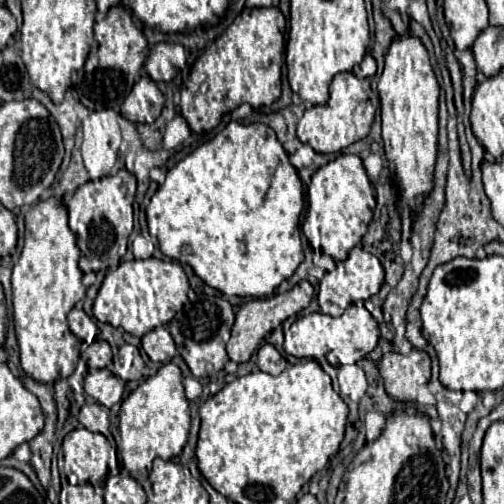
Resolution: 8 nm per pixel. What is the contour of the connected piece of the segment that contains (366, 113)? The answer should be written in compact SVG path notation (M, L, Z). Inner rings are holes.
M340 72L330 84L330 100L322 106L312 106L304 112L298 122L298 138L304 144L310 144L316 152L334 154L350 146L356 140L368 136L378 108L378 96L371 88L369 78L358 78L352 72Z

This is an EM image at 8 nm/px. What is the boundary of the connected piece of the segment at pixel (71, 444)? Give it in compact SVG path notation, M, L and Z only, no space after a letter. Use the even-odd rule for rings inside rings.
M76 428L64 436L59 455L64 455L64 470L70 484L92 484L96 488L104 488L108 477L119 473L117 451L102 434L88 432L86 428Z

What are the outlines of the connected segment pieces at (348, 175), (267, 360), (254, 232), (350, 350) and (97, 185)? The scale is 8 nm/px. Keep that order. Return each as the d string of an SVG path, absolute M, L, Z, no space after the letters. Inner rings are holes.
M340 154L326 166L318 168L312 174L307 200L307 212L301 230L314 248L315 256L319 257L315 264L323 269L321 251L332 256L336 263L345 261L348 252L358 246L366 234L372 220L372 206L376 206L374 190L366 176L362 160L356 154Z
M264 344L260 350L258 350L258 360L256 360L258 368L262 372L268 372L272 376L278 376L286 366L286 358L272 346L272 344Z
M230 122L210 142L198 146L182 162L178 162L172 170L168 170L164 184L160 184L160 188L156 190L156 194L152 196L152 200L150 200L148 208L146 208L146 216L148 216L150 236L156 236L162 254L166 254L168 258L172 258L176 262L186 262L188 266L192 266L192 270L196 272L196 276L200 276L208 286L220 290L226 296L264 298L264 296L270 296L280 286L282 280L290 278L296 272L296 268L300 266L300 262L304 260L302 242L300 242L300 214L302 214L302 208L304 208L302 182L298 178L296 168L288 162L288 154L282 148L282 144L278 142L274 130L268 128L268 126L264 126L264 124L238 124L238 122Z
M350 304L346 312L338 318L326 316L319 311L308 316L300 316L286 332L284 332L284 352L296 358L310 358L320 361L324 357L334 367L356 364L366 354L370 354L378 344L378 324L372 314L364 308L364 304Z
M126 168L114 176L104 176L98 182L82 184L66 202L70 230L76 234L76 244L82 252L80 270L100 272L118 266L126 254L128 236L132 232L132 204L136 196L136 176Z

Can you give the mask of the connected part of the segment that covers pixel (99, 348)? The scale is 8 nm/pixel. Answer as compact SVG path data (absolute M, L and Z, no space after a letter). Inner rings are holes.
M95 341L87 348L87 351L91 351L87 360L90 368L102 369L112 362L111 347L106 341Z

